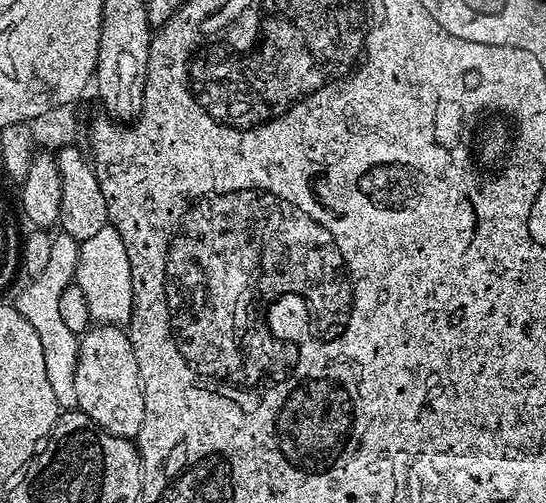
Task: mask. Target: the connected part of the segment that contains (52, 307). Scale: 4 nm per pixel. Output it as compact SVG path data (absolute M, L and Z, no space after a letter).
M58 232L53 235L54 247L52 258L48 260L48 268L40 272L40 276L29 279L26 287L18 294L16 305L20 316L36 328L36 336L40 336L40 344L44 348L44 368L48 368L48 384L52 384L52 393L56 395L59 407L63 411L75 409L76 400L76 360L78 359L79 335L74 334L72 327L66 323L62 315L62 293L71 289L76 272L79 243L72 236Z

